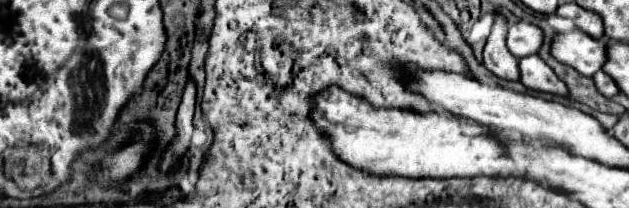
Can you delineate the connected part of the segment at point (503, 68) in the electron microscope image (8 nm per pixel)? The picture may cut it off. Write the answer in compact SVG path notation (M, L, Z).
M496 17L492 35L484 47L484 67L500 79L518 81L520 79L518 59L512 57L512 53L508 53L508 47L504 45L504 29L508 29L506 19Z

